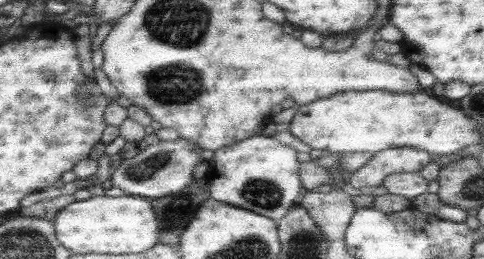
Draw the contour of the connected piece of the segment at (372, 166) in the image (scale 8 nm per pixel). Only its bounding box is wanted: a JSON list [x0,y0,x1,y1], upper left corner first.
[349,147,431,187]

